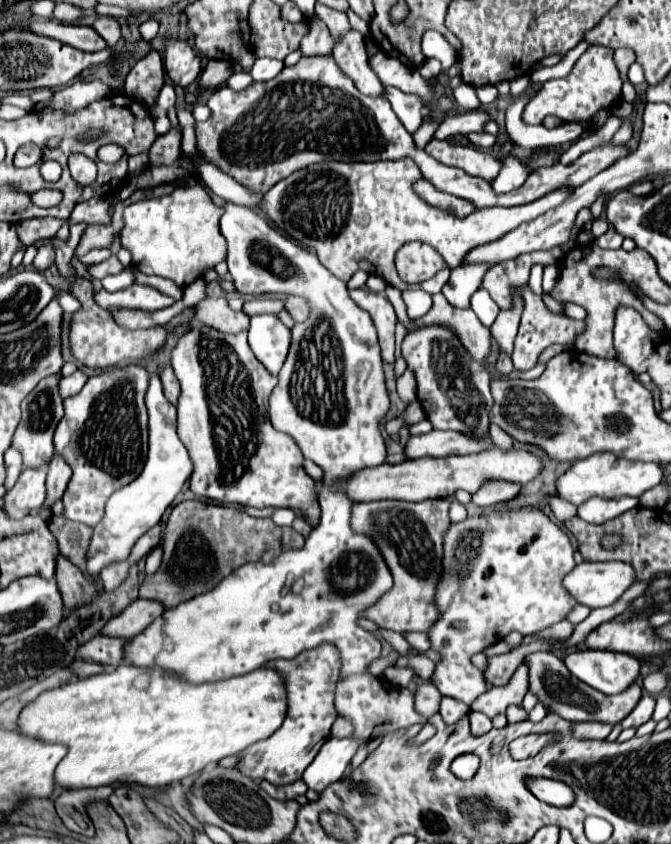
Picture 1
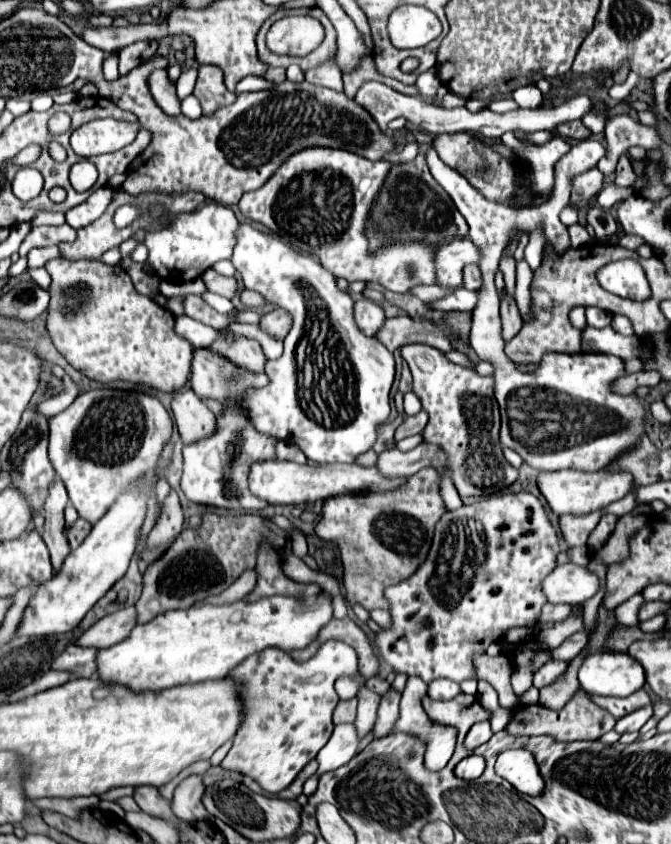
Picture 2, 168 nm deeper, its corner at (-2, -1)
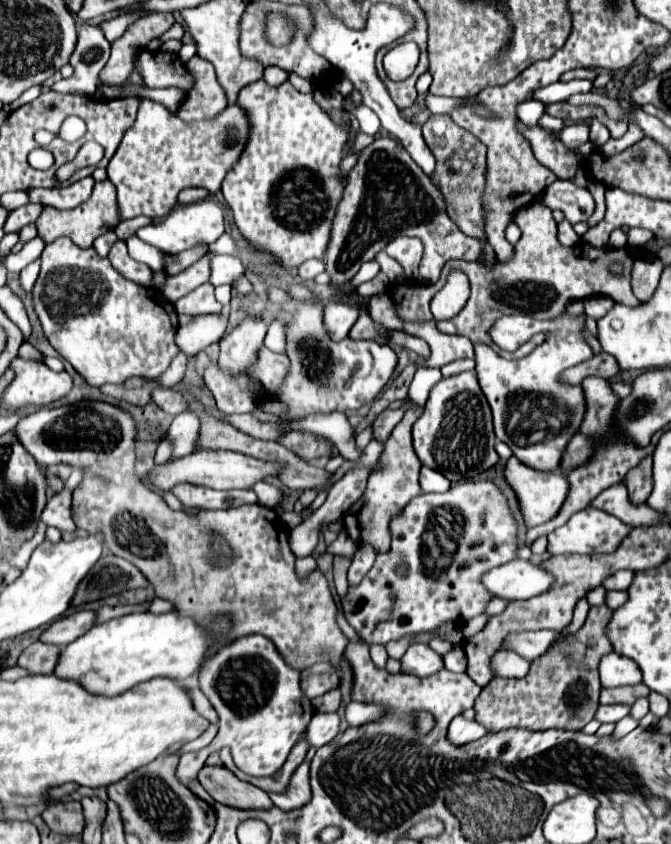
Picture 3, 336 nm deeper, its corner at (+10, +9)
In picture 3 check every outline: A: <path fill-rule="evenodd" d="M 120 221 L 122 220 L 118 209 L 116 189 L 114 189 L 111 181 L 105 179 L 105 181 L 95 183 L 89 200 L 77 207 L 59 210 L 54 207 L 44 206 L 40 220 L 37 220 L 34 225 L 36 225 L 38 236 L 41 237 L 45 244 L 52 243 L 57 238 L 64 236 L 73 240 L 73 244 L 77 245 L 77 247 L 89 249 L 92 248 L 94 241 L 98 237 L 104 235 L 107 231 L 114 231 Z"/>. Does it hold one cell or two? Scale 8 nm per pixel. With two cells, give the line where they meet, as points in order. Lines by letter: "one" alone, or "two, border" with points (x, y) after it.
A: one

